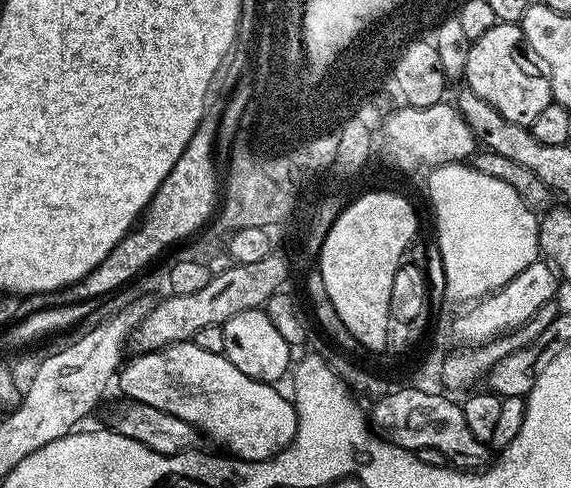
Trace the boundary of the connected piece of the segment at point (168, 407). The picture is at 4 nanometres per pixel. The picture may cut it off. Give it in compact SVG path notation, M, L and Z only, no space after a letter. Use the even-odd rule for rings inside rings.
M190 340L188 342L174 342L172 346L165 346L162 350L141 352L136 356L138 358L134 362L126 361L119 371L119 386L121 382L121 390L125 393L122 395L126 399L142 402L143 404L151 404L151 408L163 408L163 412L171 412L171 416L179 416L179 420L187 420L187 424L194 426L204 437L206 434L217 445L214 447L228 452L232 457L242 458L245 462L266 462L269 458L275 457L280 450L286 450L288 446L293 445L293 437L297 431L297 409L294 408L292 401L286 395L284 398L277 391L278 387L276 385L260 382L259 380L251 380L251 376L243 376L243 372L239 372L239 368L235 368L235 364L231 364L231 360L227 360L224 354L203 352L203 348L199 348Z

